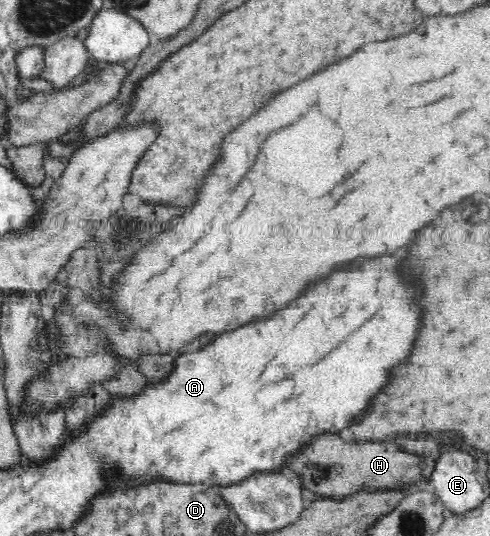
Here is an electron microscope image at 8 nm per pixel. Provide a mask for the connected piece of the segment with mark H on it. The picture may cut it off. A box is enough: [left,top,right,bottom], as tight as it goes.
[286,434,435,498]

